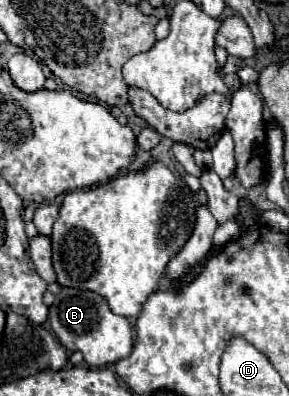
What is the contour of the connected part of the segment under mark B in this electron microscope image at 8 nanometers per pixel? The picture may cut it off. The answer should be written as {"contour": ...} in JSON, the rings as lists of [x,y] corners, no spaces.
{"contour":[[[63,287],[55,303],[49,307],[49,321],[61,345],[69,351],[81,351],[87,365],[91,367],[105,367],[117,363],[133,349],[133,329],[129,321],[115,315],[109,309],[107,301],[93,291]]]}

